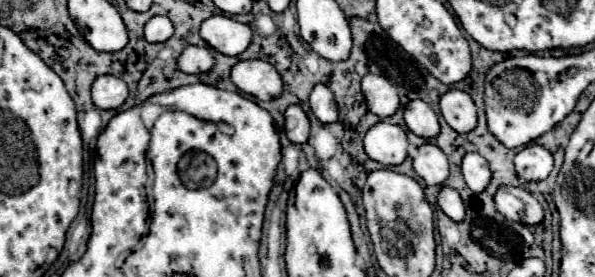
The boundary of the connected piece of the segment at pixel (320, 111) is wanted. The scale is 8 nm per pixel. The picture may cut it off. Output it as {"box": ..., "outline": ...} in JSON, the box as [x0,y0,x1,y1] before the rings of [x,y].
{"box":[311,84,339,124],"outline":[[[317,84],[311,92],[311,110],[313,114],[323,122],[323,124],[331,124],[331,122],[337,122],[339,114],[337,114],[337,102],[335,102],[335,96],[333,92],[323,86],[323,84]]]}

